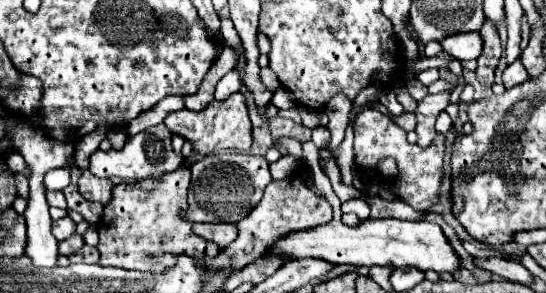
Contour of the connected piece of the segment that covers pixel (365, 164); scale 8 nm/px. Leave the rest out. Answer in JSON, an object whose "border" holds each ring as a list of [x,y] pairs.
{"border":[[[364,109],[356,117],[356,125],[354,125],[354,157],[356,157],[360,173],[364,177],[368,177],[368,181],[378,177],[376,165],[380,159],[394,157],[398,161],[400,173],[396,179],[392,179],[390,185],[394,185],[400,191],[400,199],[416,211],[428,211],[436,205],[436,201],[438,201],[436,195],[438,195],[440,181],[442,181],[444,135],[438,135],[428,149],[418,149],[418,147],[414,149],[414,145],[410,145],[406,141],[406,131],[400,129],[392,119],[384,117],[376,109]]]}

